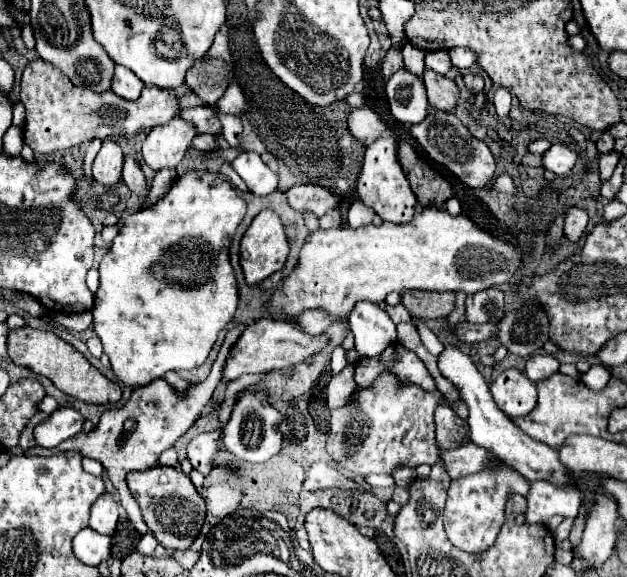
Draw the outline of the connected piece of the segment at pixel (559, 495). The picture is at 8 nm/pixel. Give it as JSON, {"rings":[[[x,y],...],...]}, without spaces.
{"rings":[[[530,482],[530,494],[526,496],[528,510],[526,522],[528,524],[544,524],[550,516],[562,514],[566,518],[576,518],[580,508],[580,492],[574,490],[560,490],[552,488],[548,482]]]}

